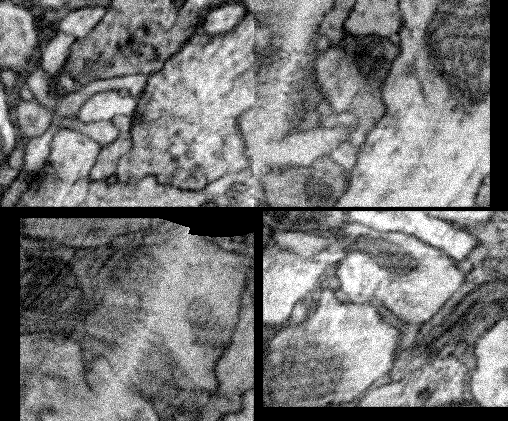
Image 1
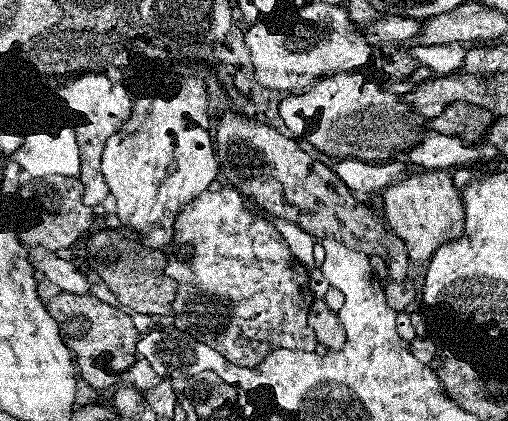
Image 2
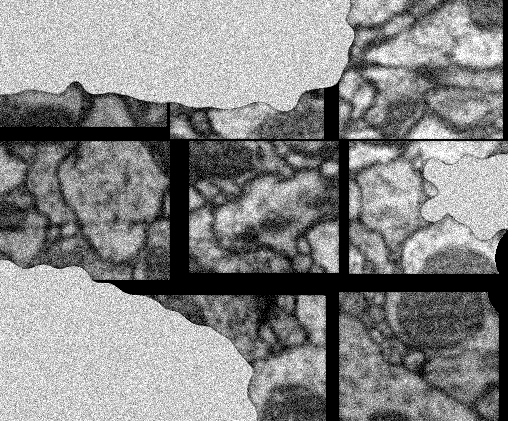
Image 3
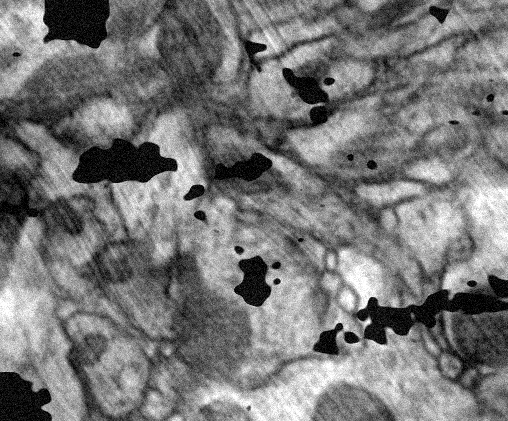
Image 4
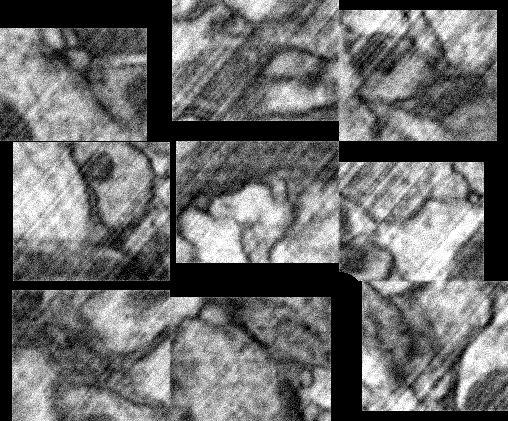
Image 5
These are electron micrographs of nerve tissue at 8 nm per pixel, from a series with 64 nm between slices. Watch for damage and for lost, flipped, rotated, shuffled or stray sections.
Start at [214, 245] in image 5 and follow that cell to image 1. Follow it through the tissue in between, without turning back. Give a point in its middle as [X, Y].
[377, 10]

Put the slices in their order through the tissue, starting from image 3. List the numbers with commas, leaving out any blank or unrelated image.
3, 4, 2, 5, 1

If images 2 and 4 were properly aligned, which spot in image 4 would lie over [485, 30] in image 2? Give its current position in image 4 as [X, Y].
[476, 23]

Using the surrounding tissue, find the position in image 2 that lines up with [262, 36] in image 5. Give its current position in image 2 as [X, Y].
[441, 93]

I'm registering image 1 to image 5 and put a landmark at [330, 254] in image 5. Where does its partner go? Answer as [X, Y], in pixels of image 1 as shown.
[43, 411]

